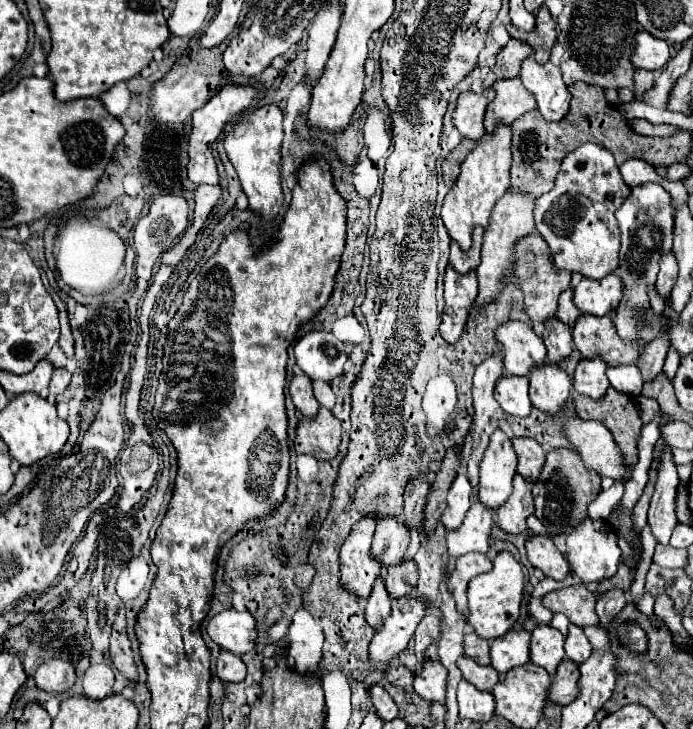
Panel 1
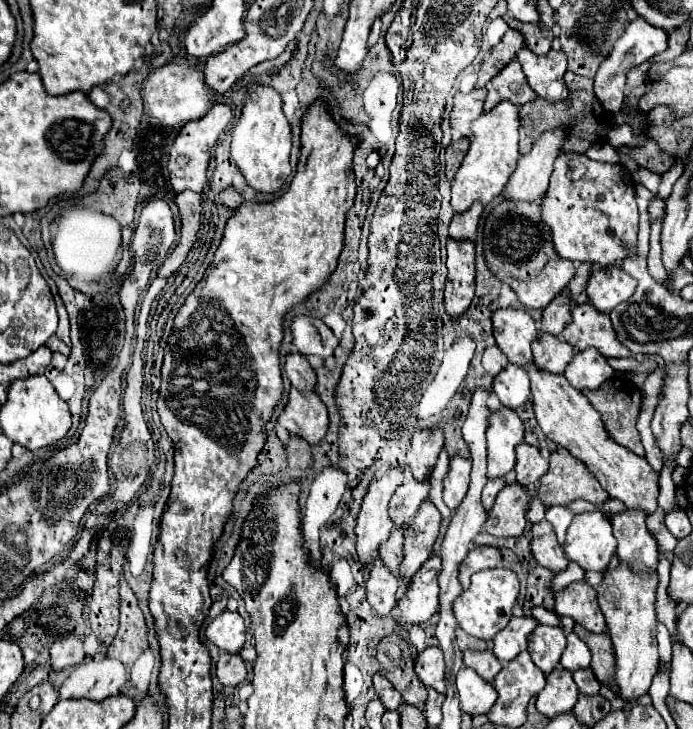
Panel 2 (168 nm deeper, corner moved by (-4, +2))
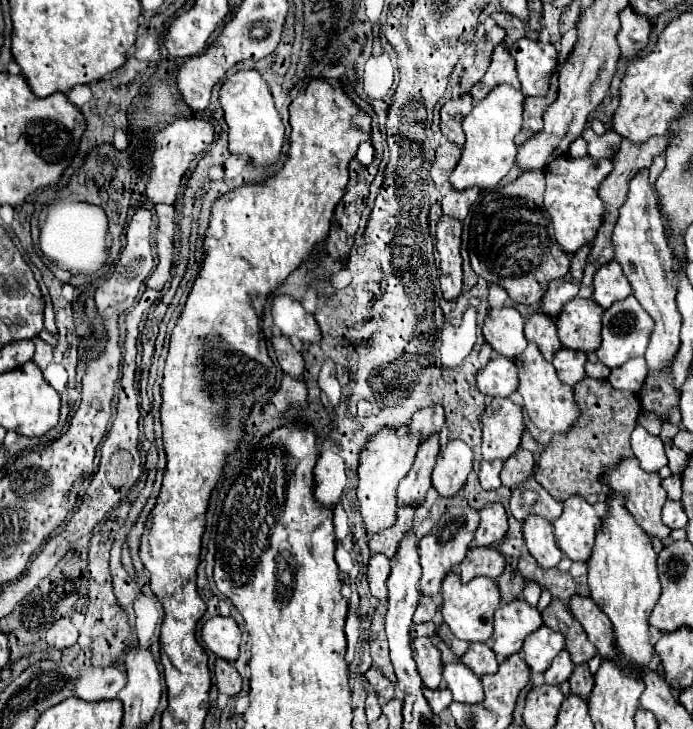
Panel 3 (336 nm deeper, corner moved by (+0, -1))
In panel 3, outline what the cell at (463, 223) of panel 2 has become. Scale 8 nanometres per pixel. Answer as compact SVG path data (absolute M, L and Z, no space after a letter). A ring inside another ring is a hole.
M477 186L465 188L461 192L455 190L455 188L449 188L449 192L441 200L443 214L455 216L457 220L463 220L467 216L467 212L469 212L469 206L475 202L477 196L479 196L479 188Z

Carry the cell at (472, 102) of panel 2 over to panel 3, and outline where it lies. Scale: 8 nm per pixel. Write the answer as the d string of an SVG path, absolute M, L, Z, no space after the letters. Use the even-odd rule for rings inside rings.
M463 94L457 100L447 100L441 106L441 132L447 140L455 142L459 148L463 148L465 144L465 136L461 130L461 120L463 116L467 116L467 112L471 112L471 96Z

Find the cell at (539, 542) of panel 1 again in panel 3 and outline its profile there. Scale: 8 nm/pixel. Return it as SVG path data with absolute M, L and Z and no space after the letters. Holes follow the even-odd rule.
M529 514L523 520L523 536L531 556L539 562L541 568L553 568L563 558L563 552L555 544L553 526L549 520L537 514Z

